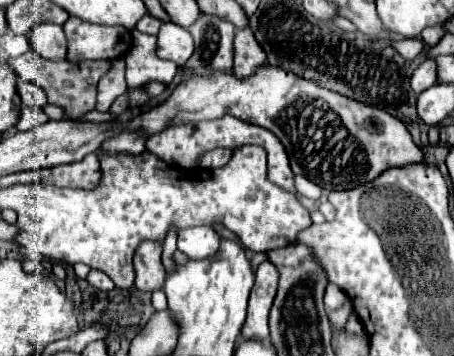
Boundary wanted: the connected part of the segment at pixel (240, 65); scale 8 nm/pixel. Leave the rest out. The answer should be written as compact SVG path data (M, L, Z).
M246 25L246 29L238 29L234 37L234 73L238 77L248 77L264 63L266 53L262 53L250 25Z

